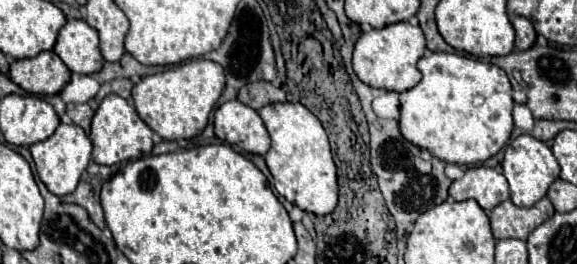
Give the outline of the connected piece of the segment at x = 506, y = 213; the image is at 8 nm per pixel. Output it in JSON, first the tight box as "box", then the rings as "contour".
{"box":[489,196,555,240],"contour":[[[545,196],[531,208],[519,208],[511,200],[505,200],[489,212],[489,219],[493,236],[497,240],[501,238],[525,240],[539,224],[543,224],[553,214],[555,214],[553,204]]]}

